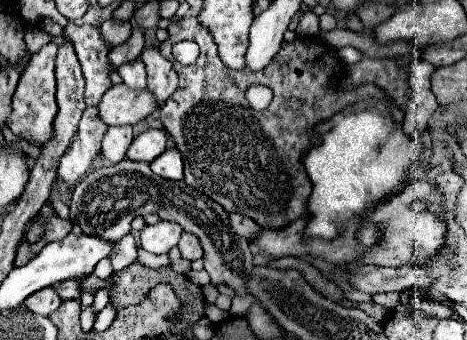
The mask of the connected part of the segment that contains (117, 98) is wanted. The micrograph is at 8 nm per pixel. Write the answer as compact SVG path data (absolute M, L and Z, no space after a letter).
M112 85L100 105L98 113L106 125L136 125L156 109L156 99L144 89L134 91L126 85Z

